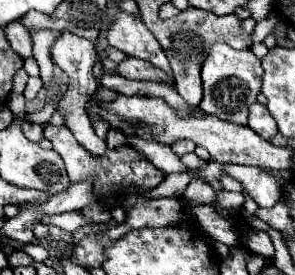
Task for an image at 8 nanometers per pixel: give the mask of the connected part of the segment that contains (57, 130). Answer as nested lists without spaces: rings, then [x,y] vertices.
[[[46,125],[46,139],[54,145],[54,151],[58,151],[60,157],[64,159],[66,171],[68,171],[68,177],[70,177],[70,183],[76,183],[76,181],[82,181],[82,179],[92,177],[94,179],[96,193],[100,193],[106,201],[116,195],[116,189],[110,189],[112,185],[138,185],[142,189],[152,189],[158,183],[162,183],[162,179],[164,179],[164,173],[160,169],[156,169],[148,159],[142,159],[128,145],[124,145],[118,151],[106,151],[104,157],[92,157],[86,149],[82,149],[78,145],[78,141],[74,139],[74,135],[70,133],[68,127]]]

